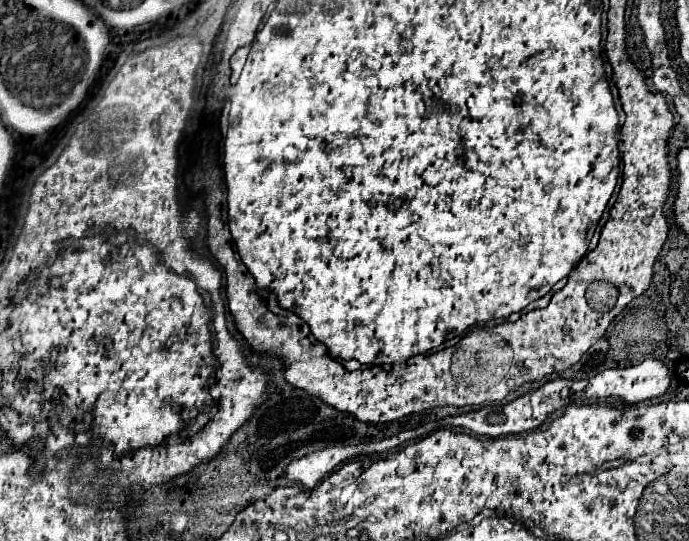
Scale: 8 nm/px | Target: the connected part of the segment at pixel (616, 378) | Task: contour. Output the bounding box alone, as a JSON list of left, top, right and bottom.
[584,358,670,404]

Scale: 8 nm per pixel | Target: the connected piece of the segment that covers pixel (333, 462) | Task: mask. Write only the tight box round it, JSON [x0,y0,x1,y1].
[286,446,364,488]

